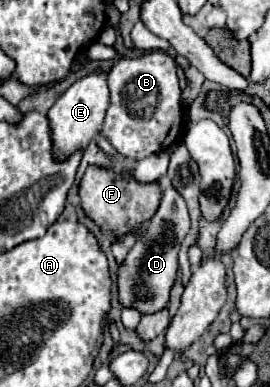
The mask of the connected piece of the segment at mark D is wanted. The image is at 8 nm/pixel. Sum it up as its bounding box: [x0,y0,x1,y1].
[119,184,191,314]

